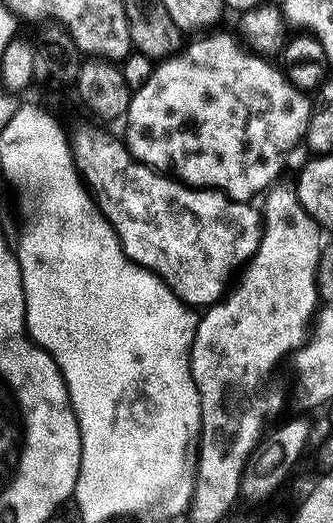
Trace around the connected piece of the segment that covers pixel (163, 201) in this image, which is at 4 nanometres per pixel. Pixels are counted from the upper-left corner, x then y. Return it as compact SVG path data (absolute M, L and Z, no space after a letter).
M88 123L70 131L70 146L76 170L91 188L90 194L96 200L96 206L116 230L126 254L139 267L160 276L181 301L193 308L204 309L217 302L229 286L228 275L235 276L258 249L262 215L257 208L256 211L252 208L251 202L229 197L223 191L189 187L175 177L138 163L128 152L123 138L116 136L115 139L110 132L91 127Z

